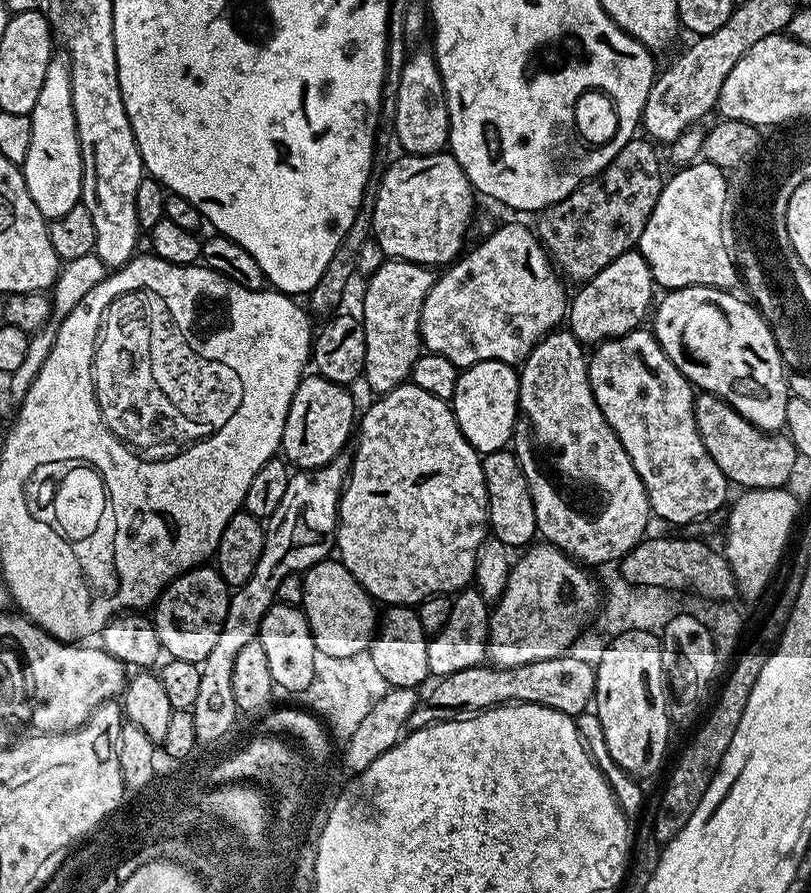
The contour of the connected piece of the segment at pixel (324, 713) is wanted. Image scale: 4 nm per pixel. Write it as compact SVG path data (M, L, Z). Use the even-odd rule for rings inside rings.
M317 652L314 658L314 679L304 692L299 693L298 700L312 715L320 717L333 741L346 742L350 734L358 730L362 718L366 718L371 708L382 702L388 690L386 678L382 678L382 673L375 668L372 655L330 658L330 654Z

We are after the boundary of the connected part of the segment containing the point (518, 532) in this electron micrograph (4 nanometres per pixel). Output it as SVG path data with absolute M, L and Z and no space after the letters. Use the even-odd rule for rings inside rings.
M515 451L485 452L480 465L488 495L488 527L491 535L495 539L501 540L510 550L520 547L523 549L525 546L531 545L538 536L534 498L530 494L526 474L522 474L522 466L518 462Z

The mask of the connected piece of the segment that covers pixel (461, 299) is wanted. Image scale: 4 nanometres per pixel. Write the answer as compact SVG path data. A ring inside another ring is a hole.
M504 224L494 229L477 248L471 248L437 275L430 294L426 294L420 319L423 347L442 358L450 358L458 370L487 360L519 365L541 338L565 323L568 315L566 296L564 300L565 281L558 275L552 257L529 225L527 228L524 224Z

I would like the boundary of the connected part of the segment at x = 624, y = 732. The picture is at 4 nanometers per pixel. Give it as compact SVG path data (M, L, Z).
M631 631L623 633L620 636L611 637L608 649L600 656L600 661L595 661L596 670L596 698L594 701L594 710L598 714L598 722L602 722L602 735L606 738L606 750L610 750L610 758L614 758L614 762L618 762L618 766L622 766L622 770L626 770L628 776L637 778L645 778L644 776L652 776L664 764L664 755L668 752L668 724L670 725L669 701L670 696L666 691L664 693L664 682L666 686L666 673L663 668L662 650L660 649L661 641L657 639L651 631L639 632Z

